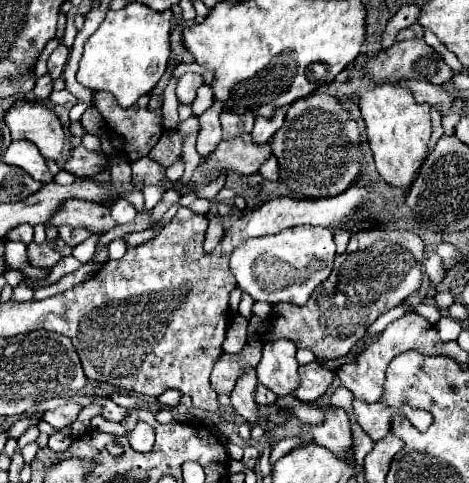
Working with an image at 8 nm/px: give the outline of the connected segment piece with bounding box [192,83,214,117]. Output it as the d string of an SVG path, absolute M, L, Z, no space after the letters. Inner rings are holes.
M204 83L204 85L198 89L196 99L194 99L194 103L192 103L192 113L194 113L194 117L200 117L212 103L214 103L214 101L212 101L212 95L210 95L210 87Z

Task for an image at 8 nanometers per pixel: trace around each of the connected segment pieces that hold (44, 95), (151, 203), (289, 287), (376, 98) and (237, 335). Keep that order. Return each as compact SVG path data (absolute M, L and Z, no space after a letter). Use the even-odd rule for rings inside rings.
M44 75L36 81L36 87L34 87L32 93L34 93L36 99L48 99L50 91L52 91L52 79L50 79L50 75Z
M145 186L142 190L145 209L153 209L165 192L162 186Z
M294 227L278 235L262 239L250 239L238 247L230 257L230 269L240 289L244 289L254 301L280 303L288 301L304 305L318 283L326 281L336 255L334 233L326 227Z
M374 83L358 101L362 119L366 123L368 147L374 155L374 163L382 179L402 191L410 189L420 165L426 159L430 127L430 105L416 103L406 87L400 83Z
M236 315L234 317L234 321L232 321L232 325L228 327L228 333L226 333L226 339L224 339L224 351L226 353L232 353L232 355L240 355L242 353L242 349L244 349L244 345L246 345L246 325L248 325L248 321L246 319L242 319L240 315Z

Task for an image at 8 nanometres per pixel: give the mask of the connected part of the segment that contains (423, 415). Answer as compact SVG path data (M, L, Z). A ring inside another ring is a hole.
M402 405L400 413L418 429L418 431L426 431L432 423L432 413L424 411L424 409L414 409L410 405Z

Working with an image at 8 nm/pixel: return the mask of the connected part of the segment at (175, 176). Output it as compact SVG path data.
M179 157L170 167L166 169L166 177L172 182L176 182L184 172L184 162Z

